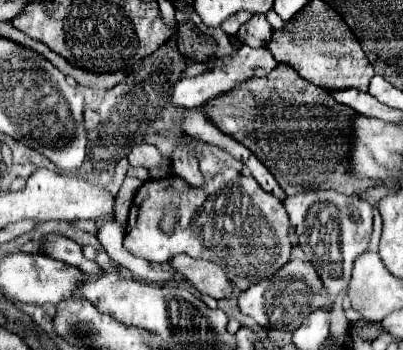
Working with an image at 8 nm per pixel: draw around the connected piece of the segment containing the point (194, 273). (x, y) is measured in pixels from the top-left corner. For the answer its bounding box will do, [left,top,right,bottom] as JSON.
[169,255,231,299]

